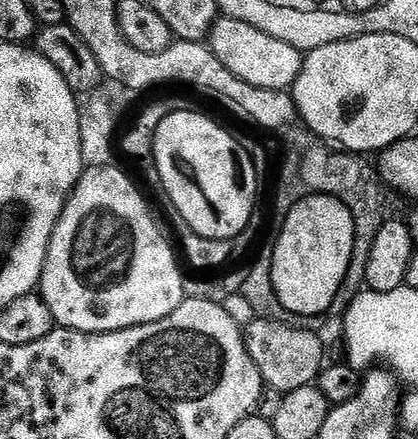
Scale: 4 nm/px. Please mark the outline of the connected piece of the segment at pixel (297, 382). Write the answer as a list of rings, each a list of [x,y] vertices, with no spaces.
[[[260,318],[250,322],[249,326],[247,327],[245,325],[242,330],[244,335],[244,347],[248,349],[250,360],[258,368],[261,383],[263,383],[267,389],[269,386],[270,389],[277,390],[277,395],[283,396],[290,393],[291,390],[297,390],[303,386],[313,385],[313,383],[319,379],[320,371],[326,362],[326,359],[324,359],[326,347],[319,333],[302,331],[293,326],[268,322],[265,319]]]

